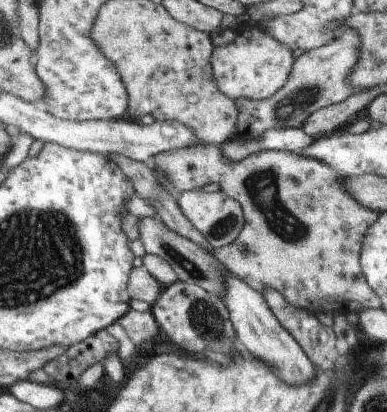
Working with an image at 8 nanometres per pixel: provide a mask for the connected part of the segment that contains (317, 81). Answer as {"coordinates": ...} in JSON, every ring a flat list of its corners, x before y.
{"coordinates":[[351,28,341,38,326,46,303,52,293,65,292,77,277,94,265,100,237,101,239,120,232,141,258,140,273,129,301,128,304,125,303,121,319,109,348,100,360,91,360,88,356,88,349,81,351,75,356,72,360,59,361,37]]}

